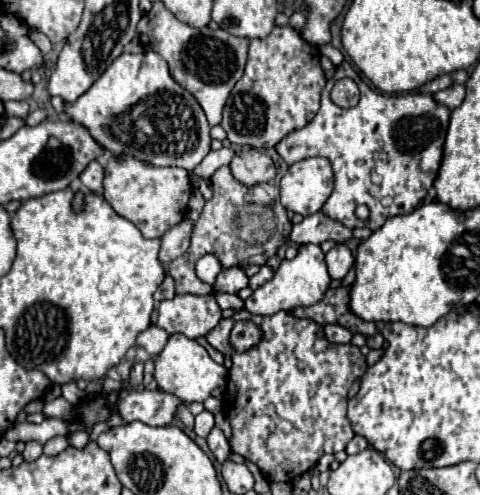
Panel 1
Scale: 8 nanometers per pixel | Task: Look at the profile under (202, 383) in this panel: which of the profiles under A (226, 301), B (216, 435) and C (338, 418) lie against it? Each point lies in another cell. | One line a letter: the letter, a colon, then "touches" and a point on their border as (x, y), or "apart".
A: apart
B: apart
C: touches (226, 377)

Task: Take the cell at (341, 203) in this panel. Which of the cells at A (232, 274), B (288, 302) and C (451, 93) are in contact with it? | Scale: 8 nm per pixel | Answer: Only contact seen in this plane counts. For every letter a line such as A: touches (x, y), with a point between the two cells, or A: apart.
A: apart
B: apart
C: touches (440, 103)

